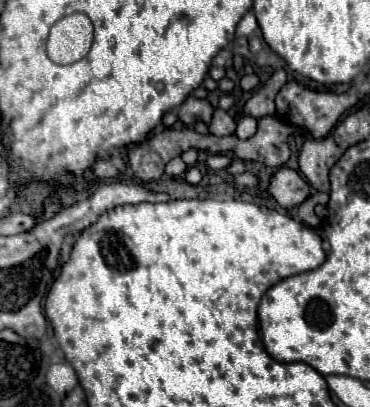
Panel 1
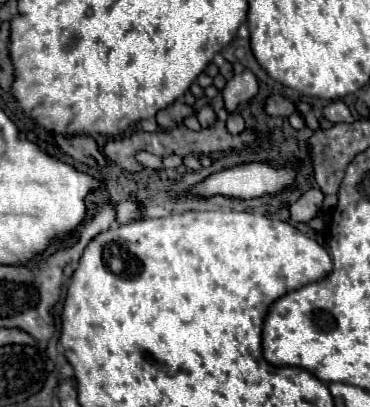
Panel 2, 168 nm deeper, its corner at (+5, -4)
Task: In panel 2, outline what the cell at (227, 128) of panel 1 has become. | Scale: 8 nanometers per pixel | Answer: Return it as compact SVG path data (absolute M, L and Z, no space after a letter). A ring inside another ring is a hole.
M210 105L202 107L202 109L196 113L196 117L198 117L198 121L200 121L202 127L210 127L210 125L216 121L216 115L214 115L214 111L212 111Z

